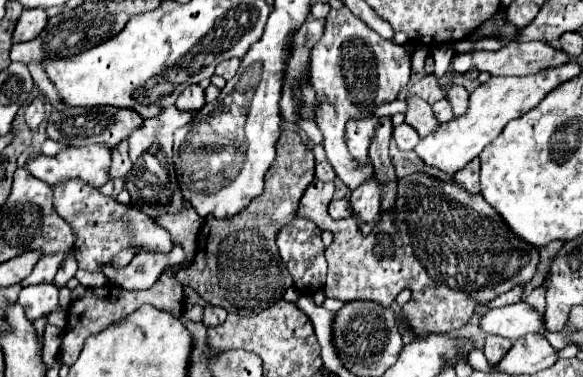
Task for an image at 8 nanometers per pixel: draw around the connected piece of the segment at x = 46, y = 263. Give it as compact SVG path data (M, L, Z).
M60 251L60 255L52 255L52 257L42 257L36 265L36 269L22 281L22 285L36 285L36 283L52 283L54 275L58 271L58 267L72 255L72 251Z

